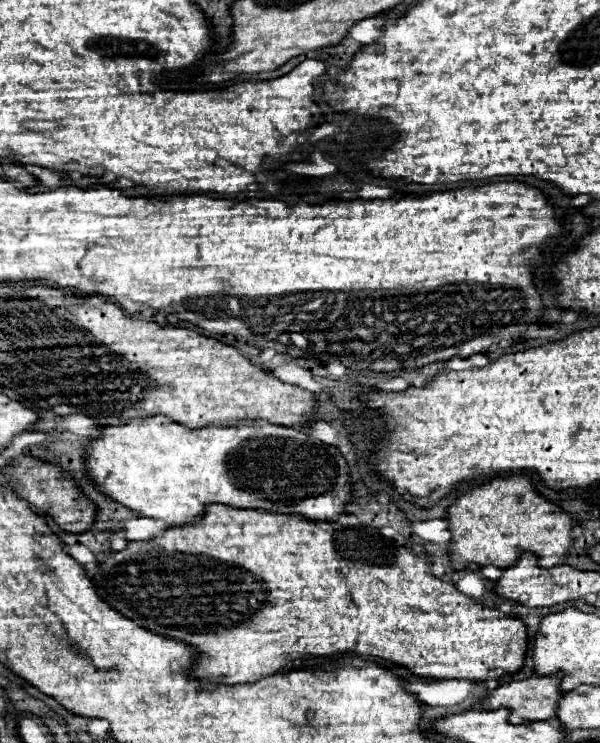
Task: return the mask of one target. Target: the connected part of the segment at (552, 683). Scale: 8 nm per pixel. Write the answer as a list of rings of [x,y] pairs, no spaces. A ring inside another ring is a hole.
[[[531,676],[525,680],[513,680],[507,684],[501,684],[499,688],[491,690],[489,696],[483,700],[483,704],[475,708],[509,708],[511,710],[511,724],[523,724],[523,722],[535,722],[535,720],[551,720],[555,718],[555,704],[563,696],[559,684],[563,676]]]

